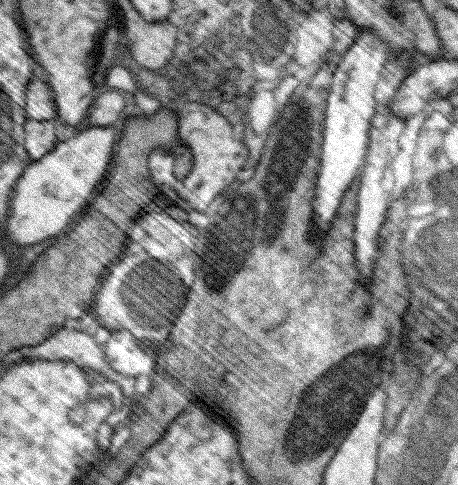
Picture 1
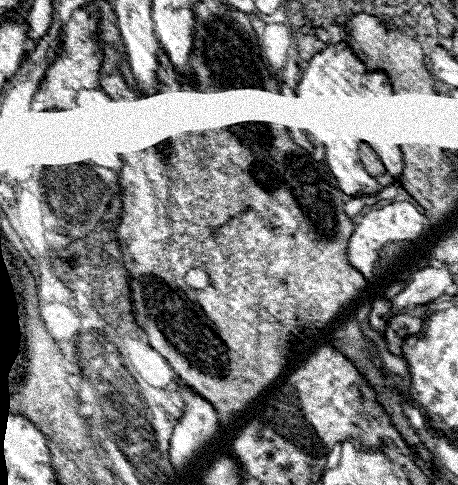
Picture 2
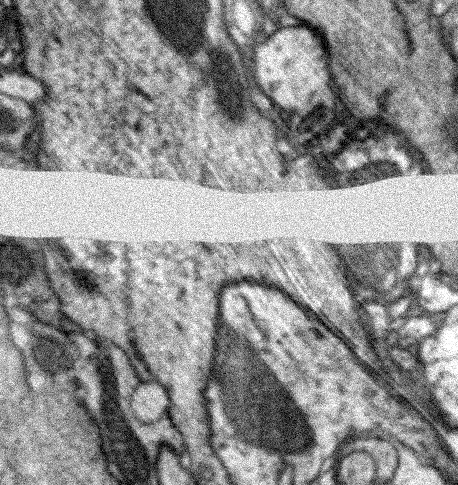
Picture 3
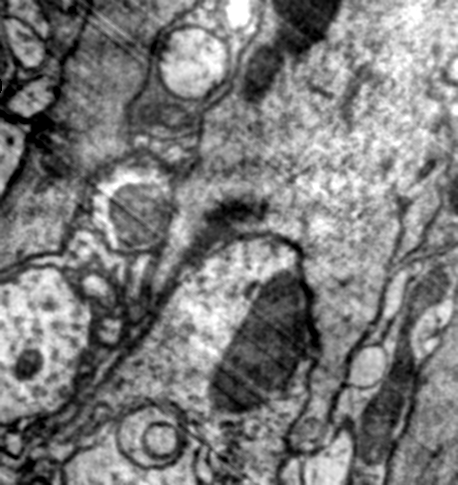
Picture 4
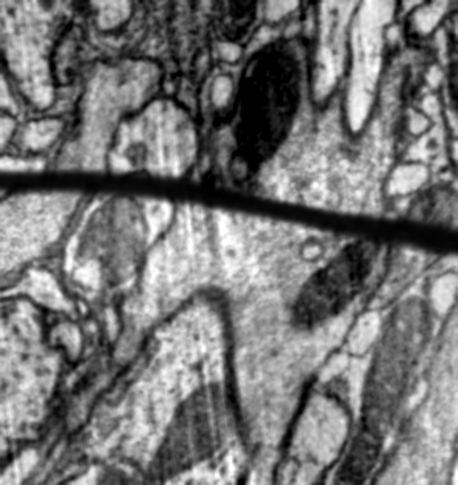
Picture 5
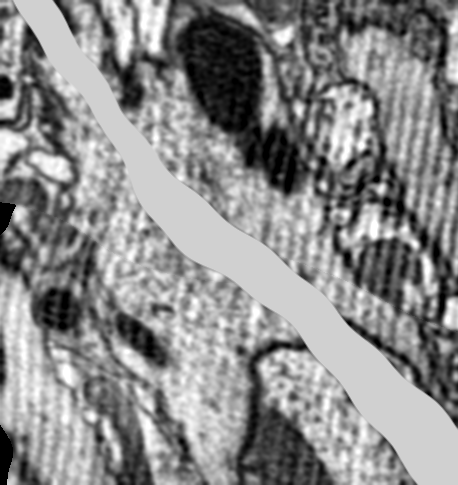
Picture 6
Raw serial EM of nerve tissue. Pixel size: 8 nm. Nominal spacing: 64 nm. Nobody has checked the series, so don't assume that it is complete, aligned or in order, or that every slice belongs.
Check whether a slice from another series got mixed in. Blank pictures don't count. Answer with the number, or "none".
none

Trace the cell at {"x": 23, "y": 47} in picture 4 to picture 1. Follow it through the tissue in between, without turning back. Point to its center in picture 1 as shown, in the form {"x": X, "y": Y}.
{"x": 39, "y": 136}

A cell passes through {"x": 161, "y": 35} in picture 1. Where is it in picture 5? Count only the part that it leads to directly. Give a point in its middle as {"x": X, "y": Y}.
{"x": 110, "y": 2}

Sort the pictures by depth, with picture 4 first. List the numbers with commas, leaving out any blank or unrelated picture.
4, 3, 6, 5, 2, 1

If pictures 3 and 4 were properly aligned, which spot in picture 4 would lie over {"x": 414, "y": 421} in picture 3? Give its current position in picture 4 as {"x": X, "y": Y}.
{"x": 103, "y": 398}

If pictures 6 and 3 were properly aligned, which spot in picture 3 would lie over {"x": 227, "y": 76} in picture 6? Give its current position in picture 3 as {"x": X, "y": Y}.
{"x": 179, "y": 6}

